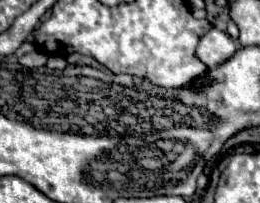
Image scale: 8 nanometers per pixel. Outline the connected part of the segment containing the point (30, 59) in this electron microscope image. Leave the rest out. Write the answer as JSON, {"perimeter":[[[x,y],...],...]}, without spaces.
{"perimeter":[[[35,49],[35,51],[27,53],[25,57],[21,57],[19,63],[25,65],[25,67],[41,67],[41,65],[47,63],[47,59],[49,59],[49,55],[45,55],[45,53],[41,53],[41,51]]]}

